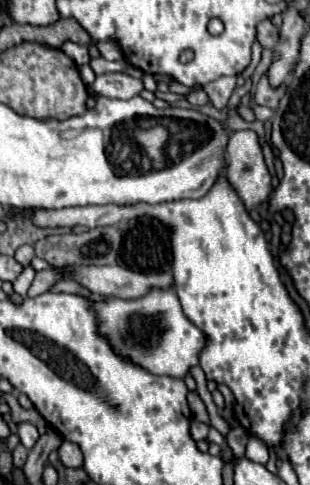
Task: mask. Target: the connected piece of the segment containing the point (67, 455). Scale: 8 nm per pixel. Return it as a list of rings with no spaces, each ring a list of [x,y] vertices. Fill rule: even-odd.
[[[64,439],[60,449],[58,449],[58,455],[60,455],[60,461],[66,465],[66,467],[82,467],[82,451],[76,443]]]

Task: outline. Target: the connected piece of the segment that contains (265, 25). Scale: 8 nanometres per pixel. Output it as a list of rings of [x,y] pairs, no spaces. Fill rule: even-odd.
[[[265,19],[258,23],[258,41],[263,48],[273,48],[276,42],[272,40],[278,41],[278,39],[278,31],[270,19]]]

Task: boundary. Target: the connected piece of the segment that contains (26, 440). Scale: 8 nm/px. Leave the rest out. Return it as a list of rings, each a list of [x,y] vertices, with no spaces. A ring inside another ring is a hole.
[[[22,421],[22,423],[18,423],[18,435],[20,435],[22,445],[28,447],[28,449],[32,449],[34,443],[36,443],[36,439],[38,439],[38,429],[32,423]]]

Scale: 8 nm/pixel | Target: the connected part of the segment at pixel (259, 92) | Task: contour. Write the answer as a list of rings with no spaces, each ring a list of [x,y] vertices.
[[[264,75],[264,77],[258,81],[258,85],[256,85],[254,101],[256,101],[258,105],[266,105],[266,107],[270,107],[270,109],[276,109],[282,95],[284,95],[284,85],[278,87],[278,89],[272,89],[272,87],[268,85],[266,75]]]

